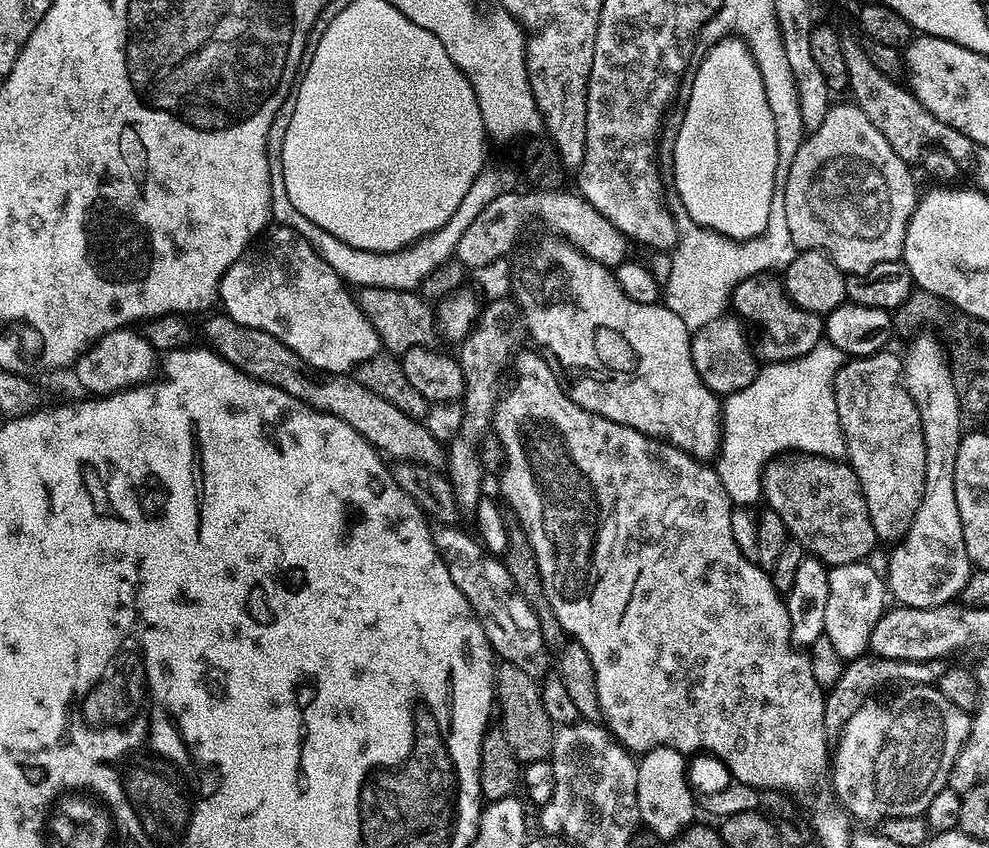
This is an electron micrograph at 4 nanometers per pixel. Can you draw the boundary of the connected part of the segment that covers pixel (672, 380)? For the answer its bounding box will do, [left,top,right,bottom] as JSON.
[514,238,722,462]

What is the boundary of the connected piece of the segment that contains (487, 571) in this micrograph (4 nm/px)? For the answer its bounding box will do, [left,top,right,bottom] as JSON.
[434,526,550,678]

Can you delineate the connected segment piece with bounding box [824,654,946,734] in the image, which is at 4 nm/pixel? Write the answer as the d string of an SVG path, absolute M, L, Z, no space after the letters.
M863 654L856 659L849 659L844 666L844 673L831 687L827 689L824 697L824 726L829 733L839 733L844 723L862 706L862 702L871 692L887 686L891 680L901 680L901 685L926 684L936 682L946 667L943 659L929 660L927 663L918 661L884 660L873 654Z

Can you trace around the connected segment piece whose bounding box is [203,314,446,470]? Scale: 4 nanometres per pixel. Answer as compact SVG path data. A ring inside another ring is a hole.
M227 314L212 315L203 317L203 320L205 319L203 343L217 356L230 362L230 366L242 370L259 384L269 384L290 394L290 398L298 398L314 410L342 418L342 422L354 426L354 430L358 430L358 434L362 434L362 438L366 438L366 442L374 445L376 451L385 457L393 456L396 462L437 470L445 467L445 445L430 434L426 424L398 410L398 406L386 402L386 398L378 398L378 394L366 390L366 386L356 381L355 375L320 372L302 358L298 358L294 350L278 342L278 338L262 330L242 326Z

